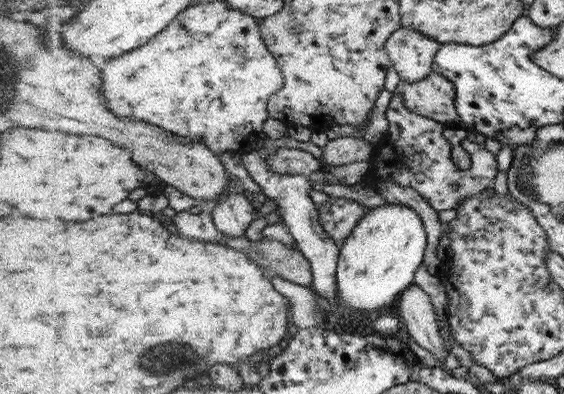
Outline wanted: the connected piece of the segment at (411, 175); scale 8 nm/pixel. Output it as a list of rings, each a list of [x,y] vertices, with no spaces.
[[[393,93],[387,108],[389,130],[376,144],[373,165],[366,183],[372,188],[383,188],[393,184],[416,190],[435,210],[454,210],[467,198],[480,194],[492,186],[499,172],[493,153],[481,144],[468,139],[461,142],[463,150],[469,154],[471,165],[461,170],[451,159],[452,145],[443,137],[445,125],[432,118],[413,113],[403,104],[401,93]]]

